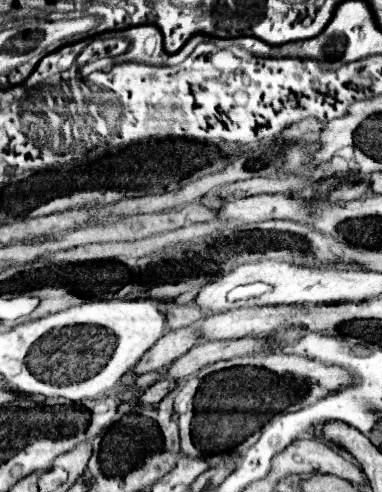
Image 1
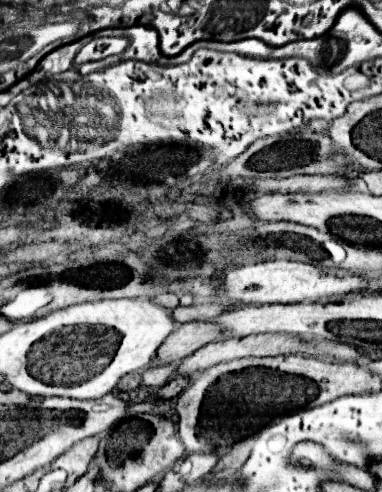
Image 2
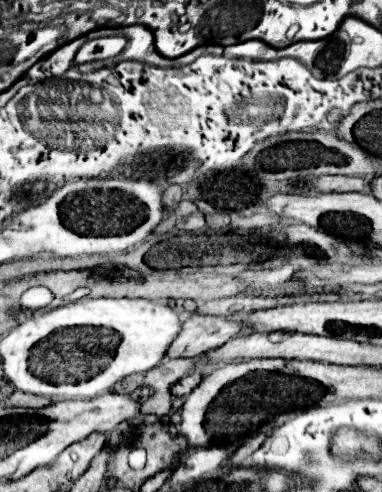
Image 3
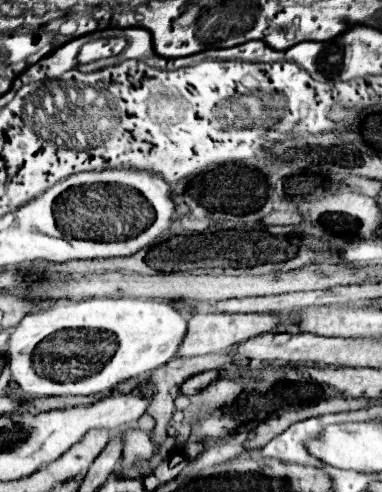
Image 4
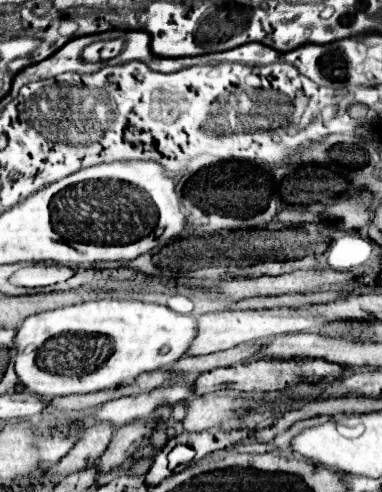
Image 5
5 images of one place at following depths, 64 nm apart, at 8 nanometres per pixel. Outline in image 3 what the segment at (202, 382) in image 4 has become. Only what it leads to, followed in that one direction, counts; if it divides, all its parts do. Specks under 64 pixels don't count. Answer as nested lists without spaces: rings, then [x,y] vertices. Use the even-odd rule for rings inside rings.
[[[192,372],[184,380],[180,380],[180,384],[172,386],[172,394],[174,396],[188,396],[200,384],[200,380],[202,380],[202,374],[200,372]]]

